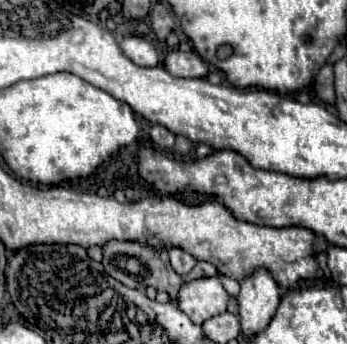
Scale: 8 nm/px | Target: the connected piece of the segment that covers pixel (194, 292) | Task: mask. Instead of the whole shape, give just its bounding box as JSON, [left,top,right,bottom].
[178,276,228,326]

